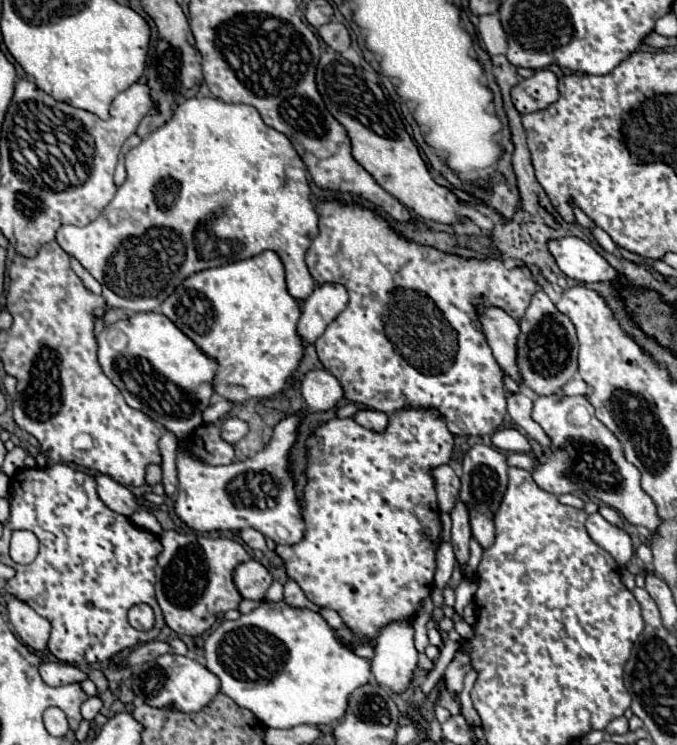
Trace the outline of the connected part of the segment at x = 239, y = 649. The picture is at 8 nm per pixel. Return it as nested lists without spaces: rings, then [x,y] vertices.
[[[264,600],[256,610],[238,620],[224,620],[204,640],[206,668],[220,678],[220,692],[228,694],[238,706],[256,714],[268,728],[294,728],[300,724],[334,724],[344,718],[352,692],[370,682],[370,660],[354,654],[328,622],[308,608],[294,608],[286,600]]]

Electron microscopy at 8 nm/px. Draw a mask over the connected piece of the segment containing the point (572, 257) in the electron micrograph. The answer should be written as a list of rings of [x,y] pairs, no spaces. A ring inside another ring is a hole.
[[[566,236],[550,242],[550,252],[556,258],[560,270],[582,282],[616,280],[618,272],[584,240]]]

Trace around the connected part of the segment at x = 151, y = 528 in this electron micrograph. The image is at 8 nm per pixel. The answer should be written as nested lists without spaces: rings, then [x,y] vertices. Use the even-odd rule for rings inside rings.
[[[138,510],[134,516],[130,516],[130,520],[132,520],[136,526],[140,526],[140,528],[144,528],[144,530],[156,534],[156,536],[162,532],[162,526],[158,524],[158,520],[156,520],[148,510]]]

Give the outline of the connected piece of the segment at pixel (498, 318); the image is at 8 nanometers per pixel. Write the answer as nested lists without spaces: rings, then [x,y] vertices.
[[[480,306],[480,322],[488,340],[488,346],[492,348],[492,354],[500,368],[514,380],[522,382],[516,366],[516,338],[520,334],[520,326],[514,318],[504,314],[504,310],[488,308],[484,310]]]

